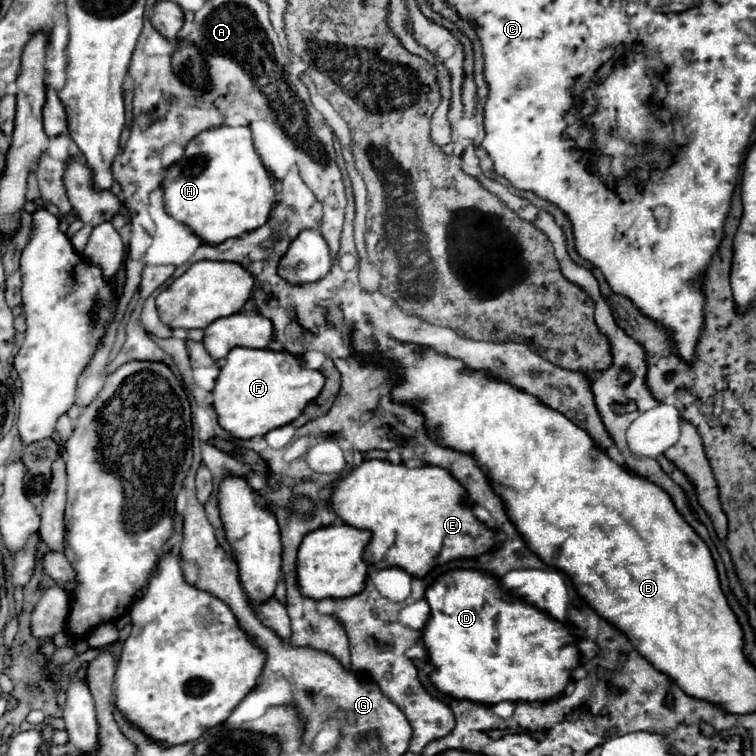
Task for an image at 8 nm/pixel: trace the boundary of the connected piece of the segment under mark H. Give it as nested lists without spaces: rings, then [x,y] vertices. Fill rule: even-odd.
[[[220,126],[200,132],[188,142],[184,158],[166,168],[162,180],[164,210],[184,226],[188,226],[204,244],[220,244],[226,238],[238,238],[244,232],[260,228],[274,208],[274,176],[262,166],[262,160],[252,144],[252,132],[248,126]]]

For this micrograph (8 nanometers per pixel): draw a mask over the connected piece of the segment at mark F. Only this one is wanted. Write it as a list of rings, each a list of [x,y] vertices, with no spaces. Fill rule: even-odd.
[[[232,348],[220,366],[220,374],[212,390],[212,406],[218,414],[220,426],[230,432],[232,438],[246,440],[290,424],[322,388],[324,376],[318,370],[306,370],[298,356],[266,348]]]

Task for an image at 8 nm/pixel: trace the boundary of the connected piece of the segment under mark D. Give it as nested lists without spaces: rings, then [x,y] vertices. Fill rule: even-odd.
[[[450,570],[440,574],[424,592],[430,606],[428,624],[422,628],[422,644],[432,664],[430,682],[454,700],[472,700],[478,704],[510,702],[546,702],[564,694],[570,682],[570,670],[580,664],[578,640],[558,620],[532,608],[516,596],[504,594],[492,574],[478,570]]]

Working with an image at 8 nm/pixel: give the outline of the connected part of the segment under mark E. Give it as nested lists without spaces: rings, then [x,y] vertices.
[[[364,460],[332,488],[330,504],[346,524],[372,532],[364,548],[368,564],[404,568],[410,576],[424,578],[438,564],[474,558],[494,548],[494,532],[476,520],[472,508],[464,504],[464,496],[464,488],[444,468],[408,468],[386,460]]]

